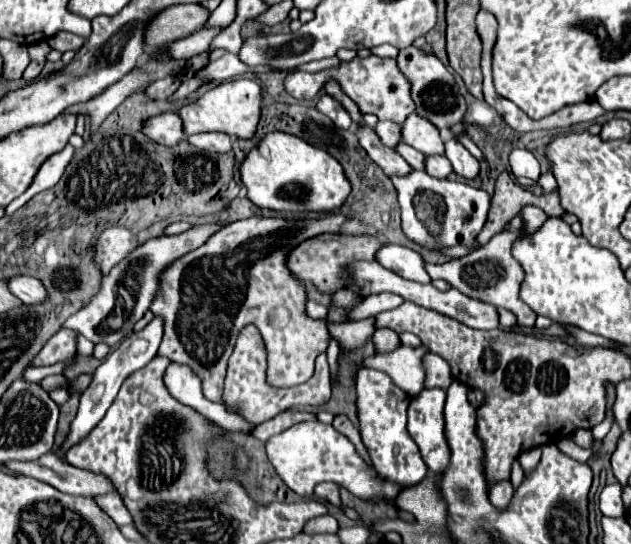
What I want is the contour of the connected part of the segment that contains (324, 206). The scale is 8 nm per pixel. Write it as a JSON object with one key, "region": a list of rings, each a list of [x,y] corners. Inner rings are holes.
{"region":[[[270,132],[262,142],[248,152],[240,168],[242,182],[248,188],[248,198],[274,212],[304,214],[304,212],[332,212],[340,208],[352,192],[344,168],[328,152],[310,146],[302,138],[284,132]]]}

